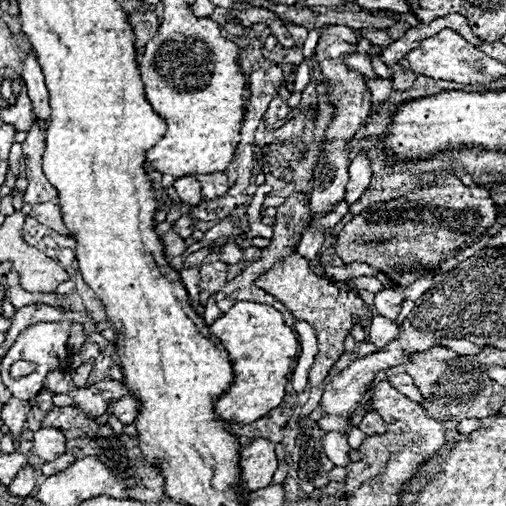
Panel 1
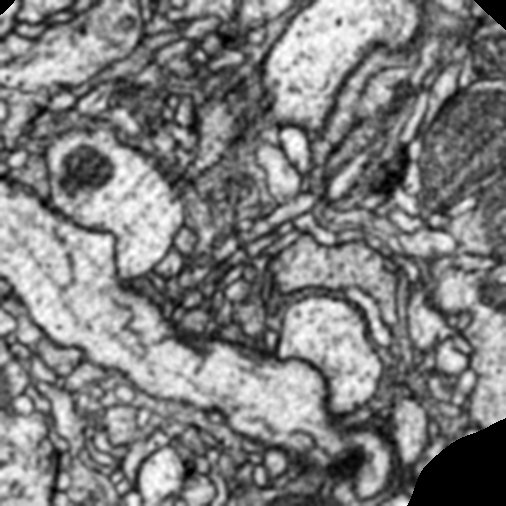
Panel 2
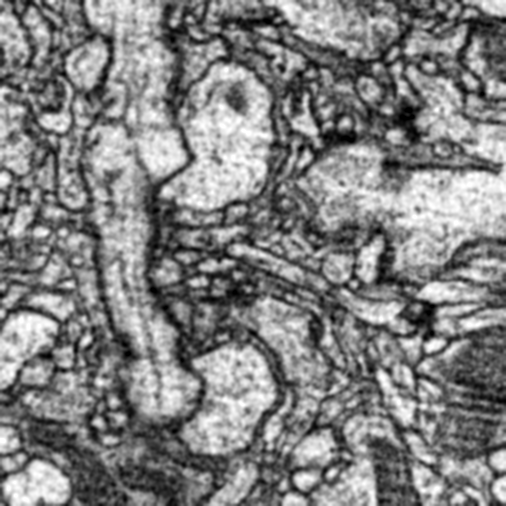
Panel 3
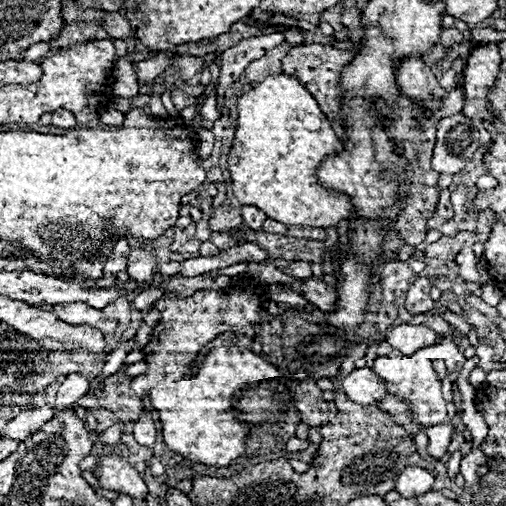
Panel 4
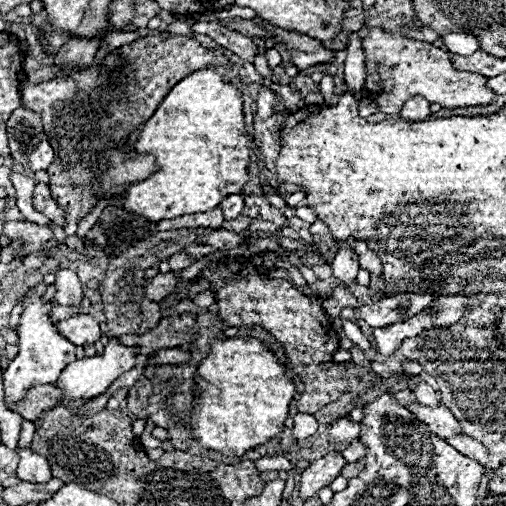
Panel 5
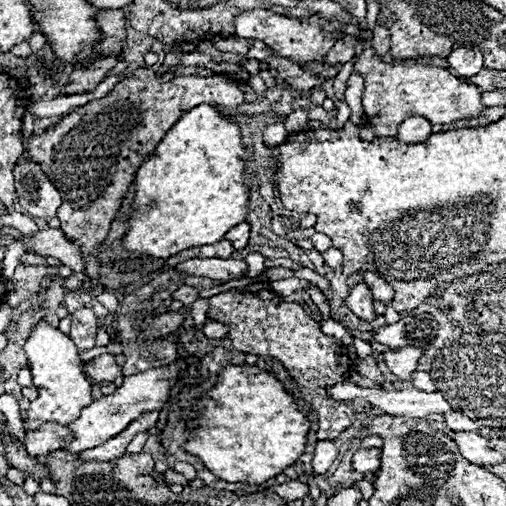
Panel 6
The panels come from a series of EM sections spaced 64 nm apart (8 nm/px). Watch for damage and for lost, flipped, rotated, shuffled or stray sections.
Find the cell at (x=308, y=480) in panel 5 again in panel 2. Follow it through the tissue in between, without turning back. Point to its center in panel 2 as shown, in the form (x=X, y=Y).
(x=427, y=328)

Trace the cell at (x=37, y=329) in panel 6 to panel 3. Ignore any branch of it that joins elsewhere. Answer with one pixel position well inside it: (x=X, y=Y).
(x=26, y=333)

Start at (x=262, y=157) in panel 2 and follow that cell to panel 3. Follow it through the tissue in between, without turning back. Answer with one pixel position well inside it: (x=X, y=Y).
(x=338, y=267)

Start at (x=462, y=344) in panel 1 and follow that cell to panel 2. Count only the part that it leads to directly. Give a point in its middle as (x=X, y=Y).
(x=464, y=205)

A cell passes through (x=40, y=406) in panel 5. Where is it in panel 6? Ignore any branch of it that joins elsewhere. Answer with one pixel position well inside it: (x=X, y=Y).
(x=50, y=437)

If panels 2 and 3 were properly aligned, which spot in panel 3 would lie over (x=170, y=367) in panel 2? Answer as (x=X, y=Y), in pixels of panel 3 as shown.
(x=124, y=280)

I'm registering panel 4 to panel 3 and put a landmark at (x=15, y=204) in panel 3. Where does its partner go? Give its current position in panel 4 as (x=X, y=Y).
(x=471, y=247)

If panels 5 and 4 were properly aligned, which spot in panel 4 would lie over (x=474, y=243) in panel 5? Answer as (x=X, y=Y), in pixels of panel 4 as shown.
(x=11, y=253)

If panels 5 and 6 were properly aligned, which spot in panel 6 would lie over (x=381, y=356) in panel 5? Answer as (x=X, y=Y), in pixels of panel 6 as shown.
(x=399, y=378)

